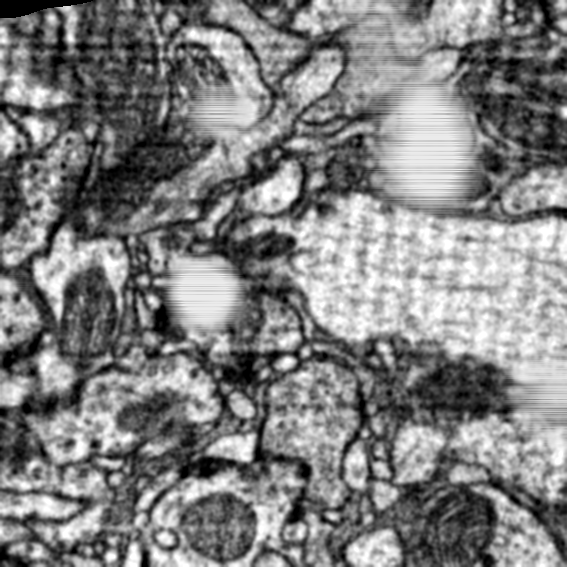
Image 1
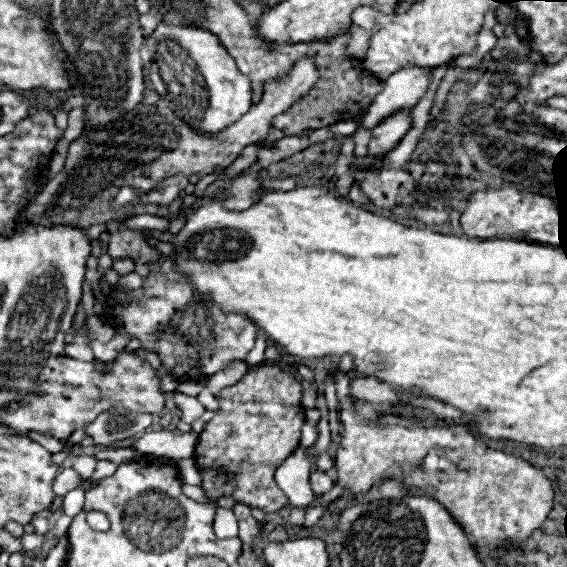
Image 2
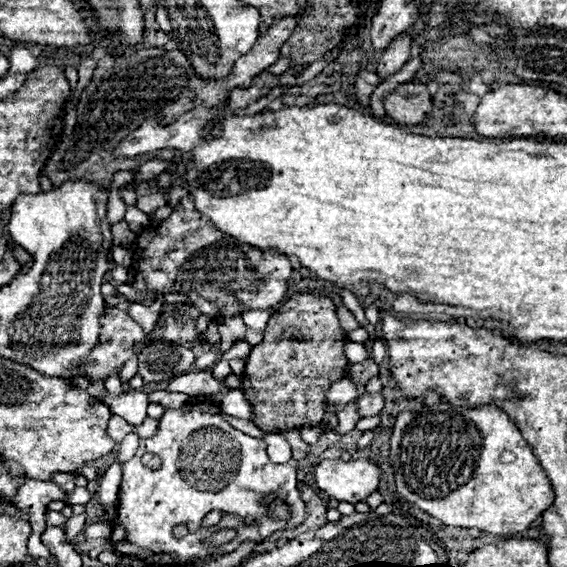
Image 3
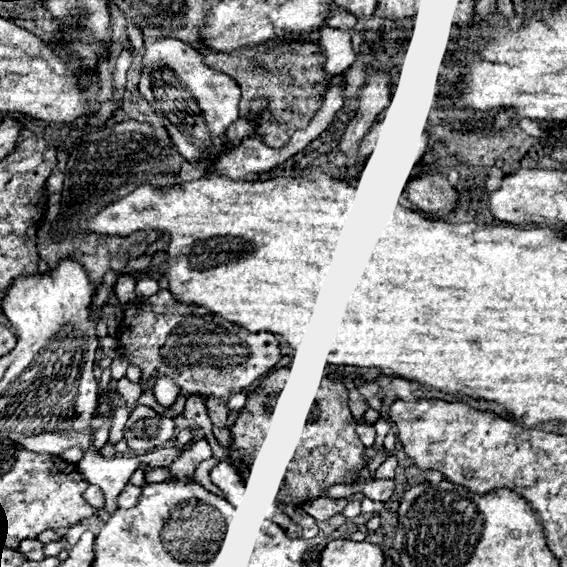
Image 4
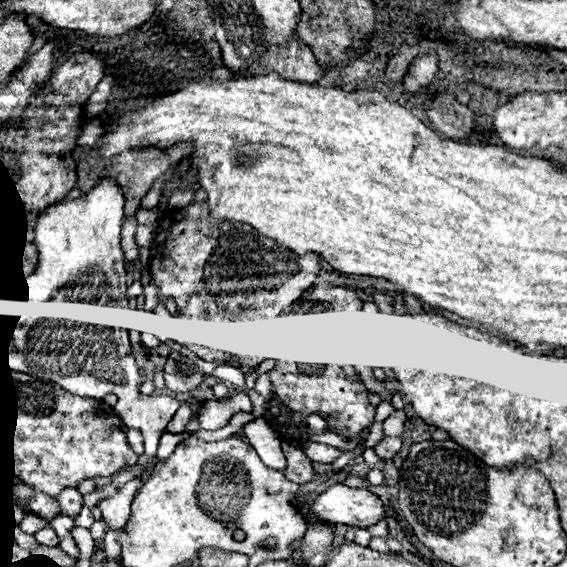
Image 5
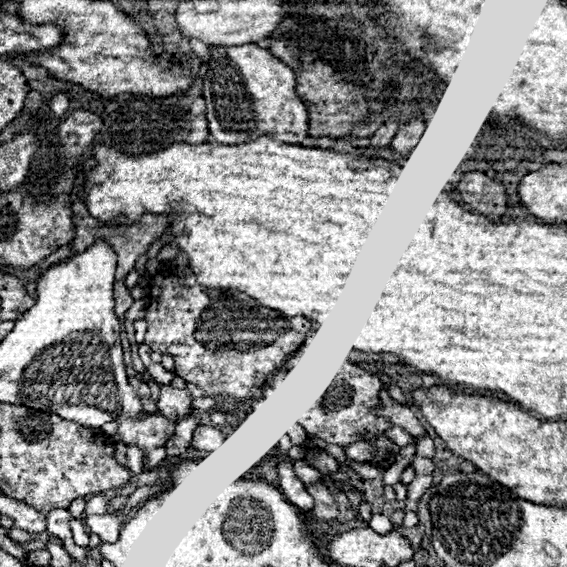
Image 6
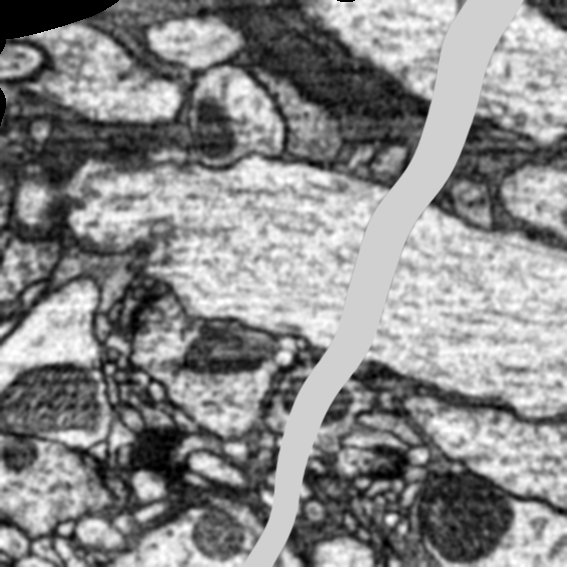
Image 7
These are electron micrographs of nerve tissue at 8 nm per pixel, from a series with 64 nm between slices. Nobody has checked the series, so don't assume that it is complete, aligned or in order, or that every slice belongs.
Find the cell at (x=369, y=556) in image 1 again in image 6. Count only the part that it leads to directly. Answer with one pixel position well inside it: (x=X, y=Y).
(x=364, y=549)

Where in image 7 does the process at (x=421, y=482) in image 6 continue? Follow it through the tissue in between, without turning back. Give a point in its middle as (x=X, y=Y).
(x=406, y=499)

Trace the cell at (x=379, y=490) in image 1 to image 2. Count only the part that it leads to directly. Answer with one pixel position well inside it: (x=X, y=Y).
(x=313, y=514)

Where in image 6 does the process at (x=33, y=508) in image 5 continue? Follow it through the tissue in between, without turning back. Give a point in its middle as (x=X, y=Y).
(x=24, y=518)

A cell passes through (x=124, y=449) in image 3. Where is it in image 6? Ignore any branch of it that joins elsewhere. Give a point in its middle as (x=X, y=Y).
(x=72, y=330)

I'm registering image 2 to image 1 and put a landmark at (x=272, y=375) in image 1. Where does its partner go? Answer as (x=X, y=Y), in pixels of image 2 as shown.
(x=220, y=374)

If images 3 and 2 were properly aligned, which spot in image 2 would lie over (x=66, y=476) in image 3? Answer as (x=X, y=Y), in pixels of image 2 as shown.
(x=9, y=524)

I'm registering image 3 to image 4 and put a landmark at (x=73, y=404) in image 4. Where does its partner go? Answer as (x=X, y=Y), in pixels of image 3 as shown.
(x=84, y=332)

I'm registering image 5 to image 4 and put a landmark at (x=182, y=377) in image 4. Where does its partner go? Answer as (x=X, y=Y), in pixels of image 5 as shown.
(x=224, y=298)

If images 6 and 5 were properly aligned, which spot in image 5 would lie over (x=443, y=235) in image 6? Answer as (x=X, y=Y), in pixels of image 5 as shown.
(x=420, y=163)

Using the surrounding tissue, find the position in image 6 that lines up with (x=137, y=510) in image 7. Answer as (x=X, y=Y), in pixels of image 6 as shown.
(x=142, y=487)

